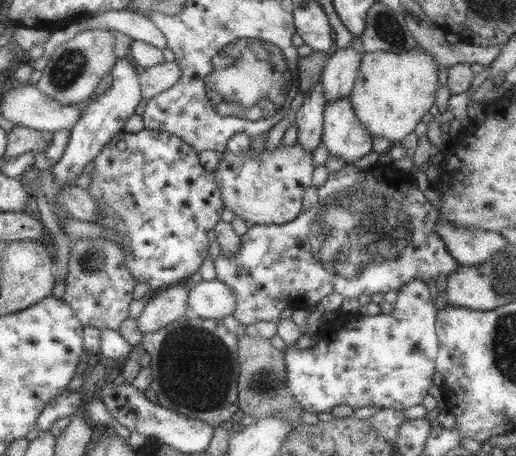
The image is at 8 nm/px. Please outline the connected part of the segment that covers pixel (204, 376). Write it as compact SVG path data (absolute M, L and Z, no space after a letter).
M178 319L154 333L142 334L141 347L150 355L149 368L152 379L150 389L154 391L161 407L170 411L176 411L189 419L196 419L211 425L222 425L238 409L237 401L237 337L230 333L221 320L202 319Z

